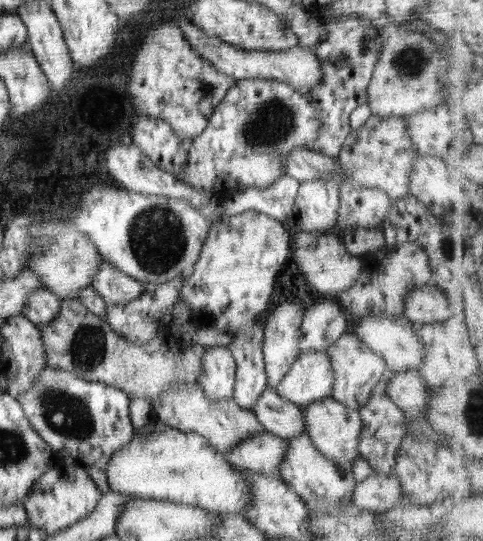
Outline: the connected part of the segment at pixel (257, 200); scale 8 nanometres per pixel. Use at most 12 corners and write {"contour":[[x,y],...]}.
{"contour":[[299,183],[223,194],[223,217],[254,210],[285,223]]}

